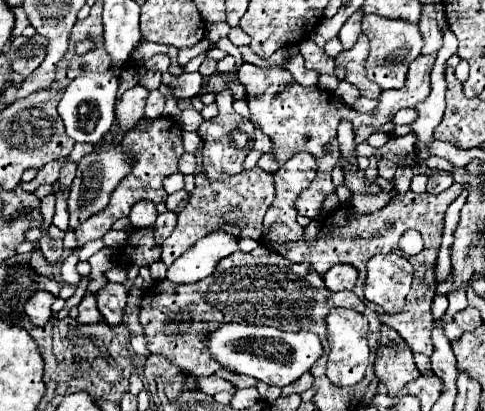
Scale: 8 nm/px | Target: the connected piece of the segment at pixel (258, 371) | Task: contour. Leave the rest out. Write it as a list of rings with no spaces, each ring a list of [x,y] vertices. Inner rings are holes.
[[[224,323],[204,333],[204,339],[208,343],[212,359],[216,359],[222,367],[230,367],[234,373],[244,373],[276,387],[286,387],[300,379],[300,375],[310,371],[310,367],[322,355],[322,343],[316,333],[310,331],[288,333],[266,325]]]

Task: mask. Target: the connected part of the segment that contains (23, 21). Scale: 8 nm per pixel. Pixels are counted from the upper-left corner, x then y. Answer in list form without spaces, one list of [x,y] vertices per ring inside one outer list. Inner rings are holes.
[[[18,5],[18,7],[14,7],[14,13],[16,13],[16,27],[12,29],[12,33],[14,33],[14,37],[18,37],[28,25],[30,25],[30,21],[28,21],[28,17],[26,17],[26,13],[24,13],[24,9]]]

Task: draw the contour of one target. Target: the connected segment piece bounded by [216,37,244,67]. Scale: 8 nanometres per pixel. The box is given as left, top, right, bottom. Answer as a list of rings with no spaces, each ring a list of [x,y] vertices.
[[[223,37],[222,39],[220,39],[220,41],[216,43],[216,47],[217,45],[219,49],[228,52],[235,58],[235,60],[237,60],[237,67],[240,67],[244,63],[239,49],[236,46],[232,45],[232,42],[228,39],[228,37]]]

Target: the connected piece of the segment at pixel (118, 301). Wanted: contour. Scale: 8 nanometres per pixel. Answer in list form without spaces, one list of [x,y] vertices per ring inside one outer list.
[[[106,283],[100,291],[98,291],[98,309],[104,317],[104,321],[108,325],[118,325],[122,321],[122,313],[126,307],[126,289],[122,283]]]

